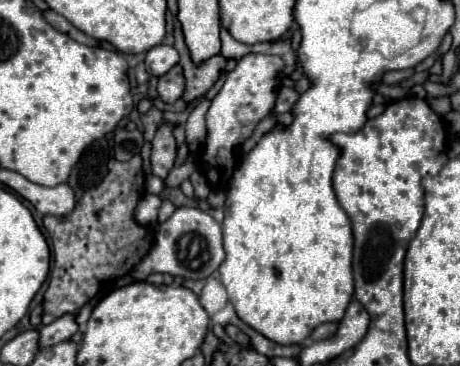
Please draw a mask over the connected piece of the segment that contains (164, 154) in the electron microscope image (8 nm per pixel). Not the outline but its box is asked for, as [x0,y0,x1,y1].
[151,125,177,179]

